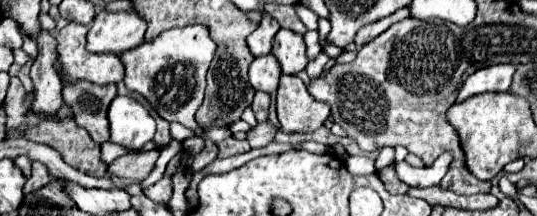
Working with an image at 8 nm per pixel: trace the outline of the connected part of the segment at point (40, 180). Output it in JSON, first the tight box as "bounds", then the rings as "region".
{"bounds":[24,163,50,193],"region":[[[32,163],[32,175],[30,179],[26,181],[24,185],[24,193],[34,193],[42,187],[46,187],[50,183],[50,175],[48,175],[48,169],[42,165],[42,163]]]}

